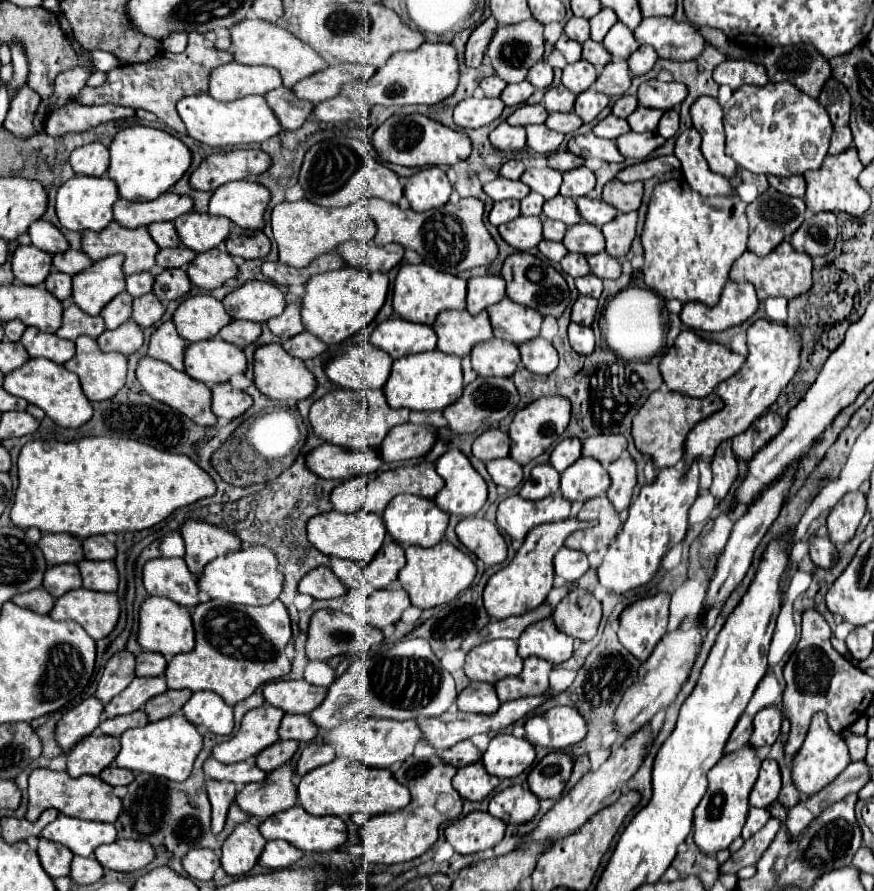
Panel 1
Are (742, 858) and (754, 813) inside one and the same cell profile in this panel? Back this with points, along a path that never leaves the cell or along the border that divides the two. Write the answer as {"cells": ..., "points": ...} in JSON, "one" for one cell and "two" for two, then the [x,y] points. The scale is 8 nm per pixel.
{"cells":"two","points":[[745,841],[752,838],[753,834],[756,834],[763,826],[766,826],[770,817]]}

